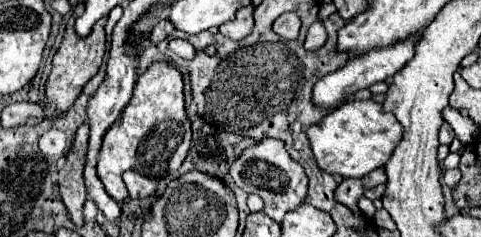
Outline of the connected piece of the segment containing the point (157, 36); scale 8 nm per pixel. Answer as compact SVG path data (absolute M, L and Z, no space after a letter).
M162 20L162 22L158 22L154 28L152 28L152 34L150 34L150 40L152 40L152 44L158 44L158 42L162 42L170 32L174 30L174 26L168 22L168 20Z

